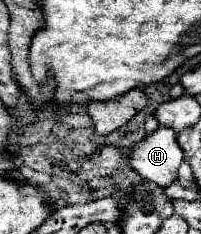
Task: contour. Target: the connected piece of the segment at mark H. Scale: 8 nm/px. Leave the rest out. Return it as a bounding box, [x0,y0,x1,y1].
[130,128,184,188]

